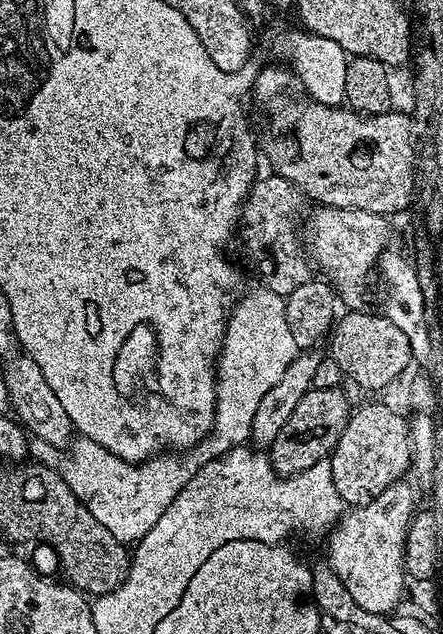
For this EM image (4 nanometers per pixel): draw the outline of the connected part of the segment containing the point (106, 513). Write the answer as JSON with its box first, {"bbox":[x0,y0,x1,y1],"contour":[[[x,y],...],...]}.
{"bbox":[64,371,268,545],"contour":[[[241,371],[241,411],[221,411],[221,403],[215,401],[213,430],[194,446],[197,447],[194,451],[189,451],[186,455],[157,453],[138,465],[119,455],[112,455],[95,441],[77,437],[68,444],[69,472],[64,472],[64,479],[99,525],[103,525],[111,533],[113,540],[136,545],[143,536],[151,533],[155,521],[159,521],[159,517],[167,513],[171,501],[179,497],[181,490],[189,484],[203,464],[210,463],[231,448],[242,446],[250,440],[255,410],[268,392],[265,387],[257,387],[253,379],[257,379],[257,371],[253,371],[253,375],[249,375],[249,371]]]}

